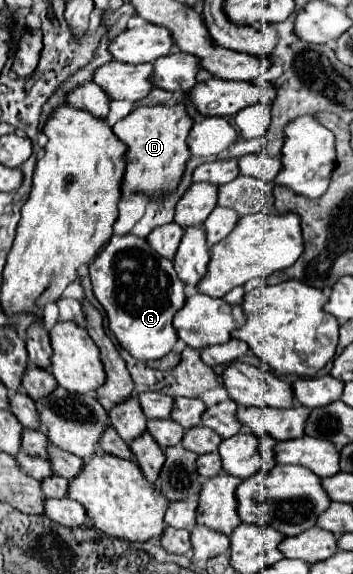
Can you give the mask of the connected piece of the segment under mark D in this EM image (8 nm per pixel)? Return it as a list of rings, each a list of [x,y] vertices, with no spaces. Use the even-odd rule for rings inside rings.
[[[140,105],[124,119],[116,121],[112,127],[114,133],[122,133],[122,141],[128,141],[128,171],[126,171],[126,195],[134,191],[142,191],[152,197],[162,197],[162,193],[170,193],[176,189],[184,165],[190,157],[186,137],[192,129],[192,117],[186,111],[186,105]],[[132,133],[132,141],[130,135]]]

